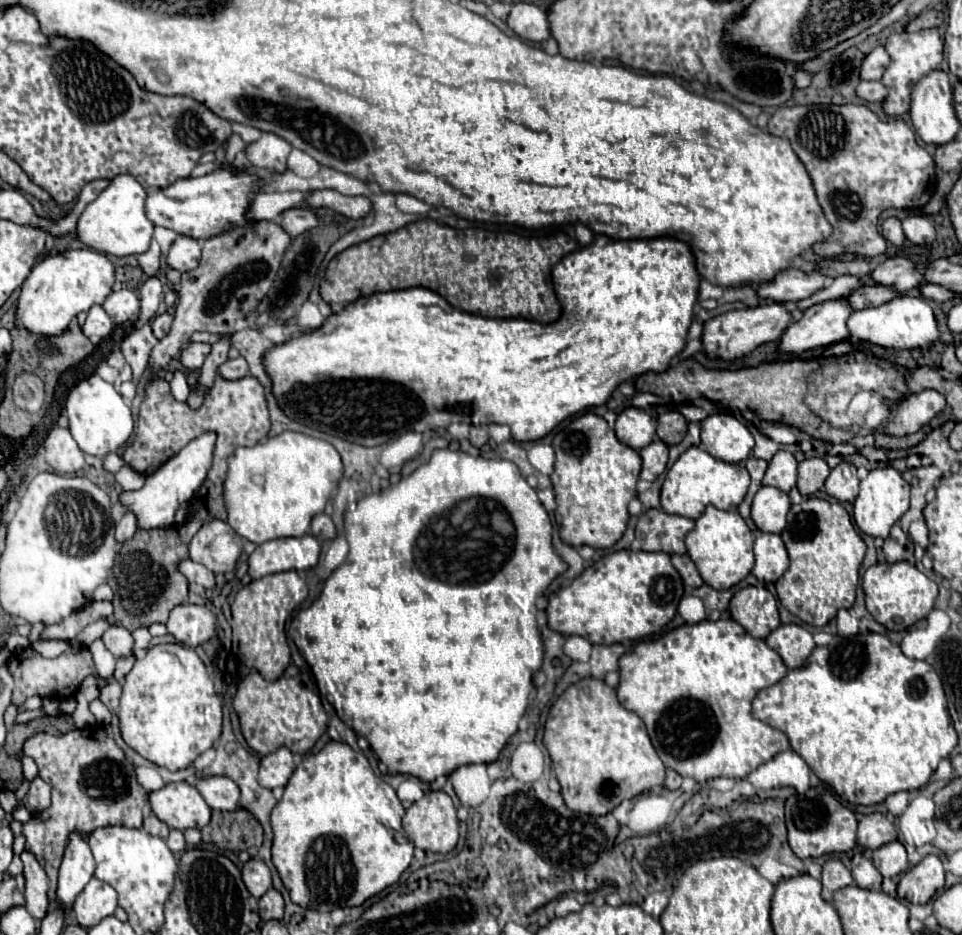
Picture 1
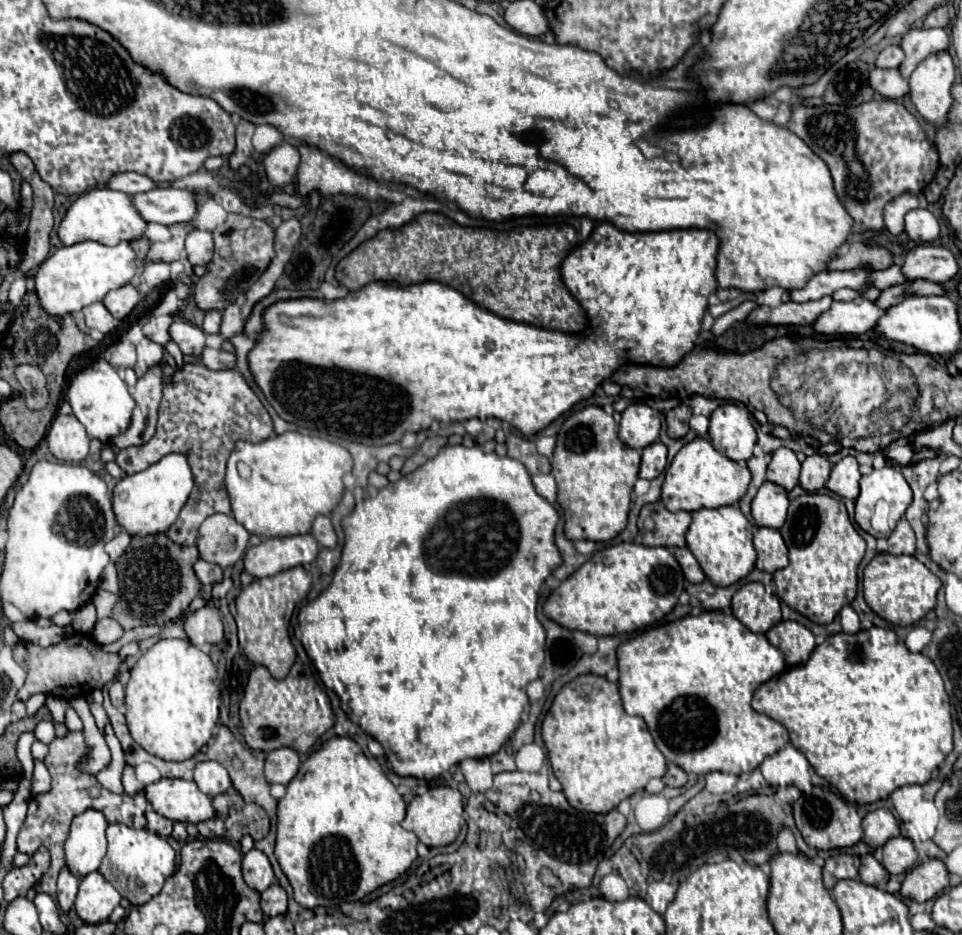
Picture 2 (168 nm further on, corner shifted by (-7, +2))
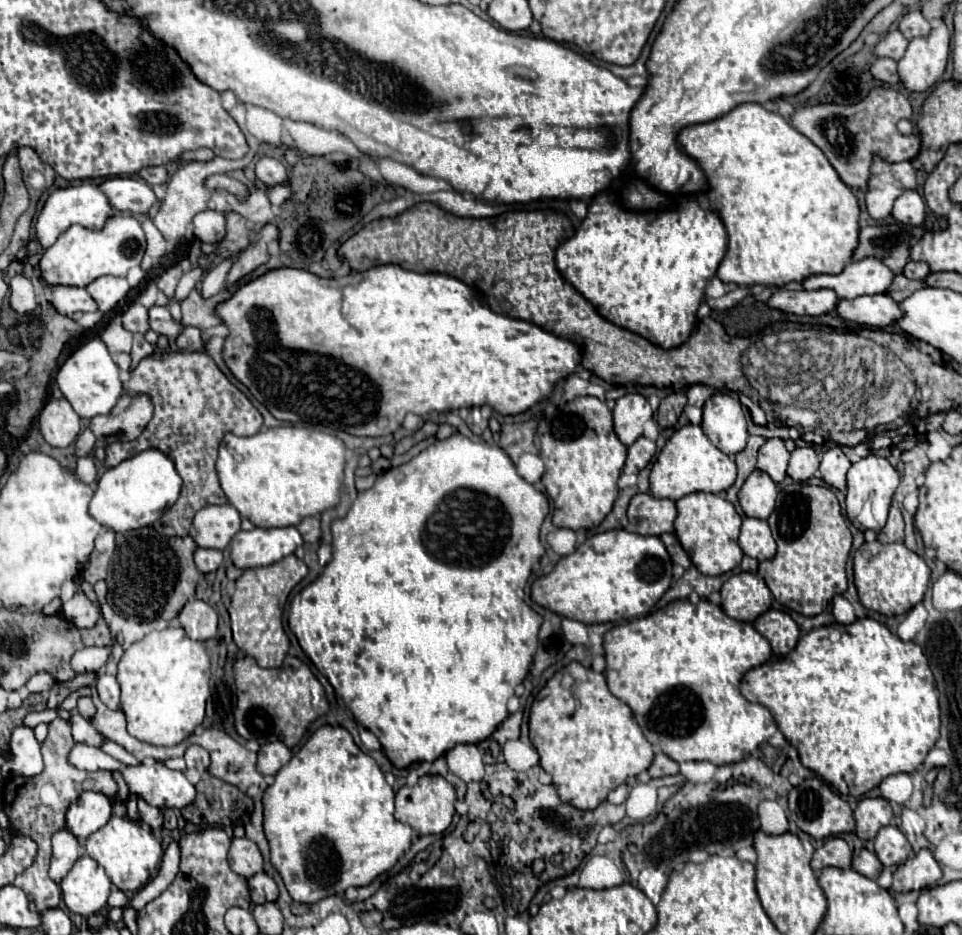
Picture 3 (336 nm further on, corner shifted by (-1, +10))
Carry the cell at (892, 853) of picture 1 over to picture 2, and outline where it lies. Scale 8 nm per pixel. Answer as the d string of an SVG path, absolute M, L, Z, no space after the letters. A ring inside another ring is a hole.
M894 837L894 839L886 841L882 865L888 869L888 873L892 873L892 875L906 873L908 869L914 867L916 859L918 859L918 855L916 855L916 849L910 839Z

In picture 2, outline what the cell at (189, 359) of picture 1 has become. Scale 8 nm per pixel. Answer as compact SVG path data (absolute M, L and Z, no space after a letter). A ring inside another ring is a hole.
M174 319L174 323L170 325L168 333L170 333L170 339L180 347L180 351L184 355L198 357L200 349L204 349L206 335L202 333L202 329L194 327L192 323L188 323L184 319Z

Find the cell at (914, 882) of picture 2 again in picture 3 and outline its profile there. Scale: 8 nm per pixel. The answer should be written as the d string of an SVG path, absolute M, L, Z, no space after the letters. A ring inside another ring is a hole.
M920 849L914 857L898 865L892 881L894 893L908 893L920 891L930 885L936 885L942 879L942 869L934 859L930 849Z

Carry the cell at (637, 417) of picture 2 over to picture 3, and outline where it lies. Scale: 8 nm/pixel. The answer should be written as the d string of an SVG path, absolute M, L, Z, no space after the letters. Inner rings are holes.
M630 393L616 401L614 431L626 447L630 447L642 435L642 425L650 419L652 419L652 407L642 395Z

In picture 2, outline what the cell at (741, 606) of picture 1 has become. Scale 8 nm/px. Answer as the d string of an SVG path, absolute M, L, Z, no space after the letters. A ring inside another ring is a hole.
M746 583L746 585L742 585L732 597L732 611L738 617L738 621L742 625L746 625L754 633L766 633L772 625L782 621L780 599L774 593L768 593L762 583Z

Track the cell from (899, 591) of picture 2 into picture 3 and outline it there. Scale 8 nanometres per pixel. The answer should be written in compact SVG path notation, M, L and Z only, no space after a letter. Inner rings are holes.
M864 543L854 553L854 585L858 589L860 603L866 609L878 611L882 615L904 615L916 603L924 599L930 583L930 567L926 561L910 551L904 543Z

